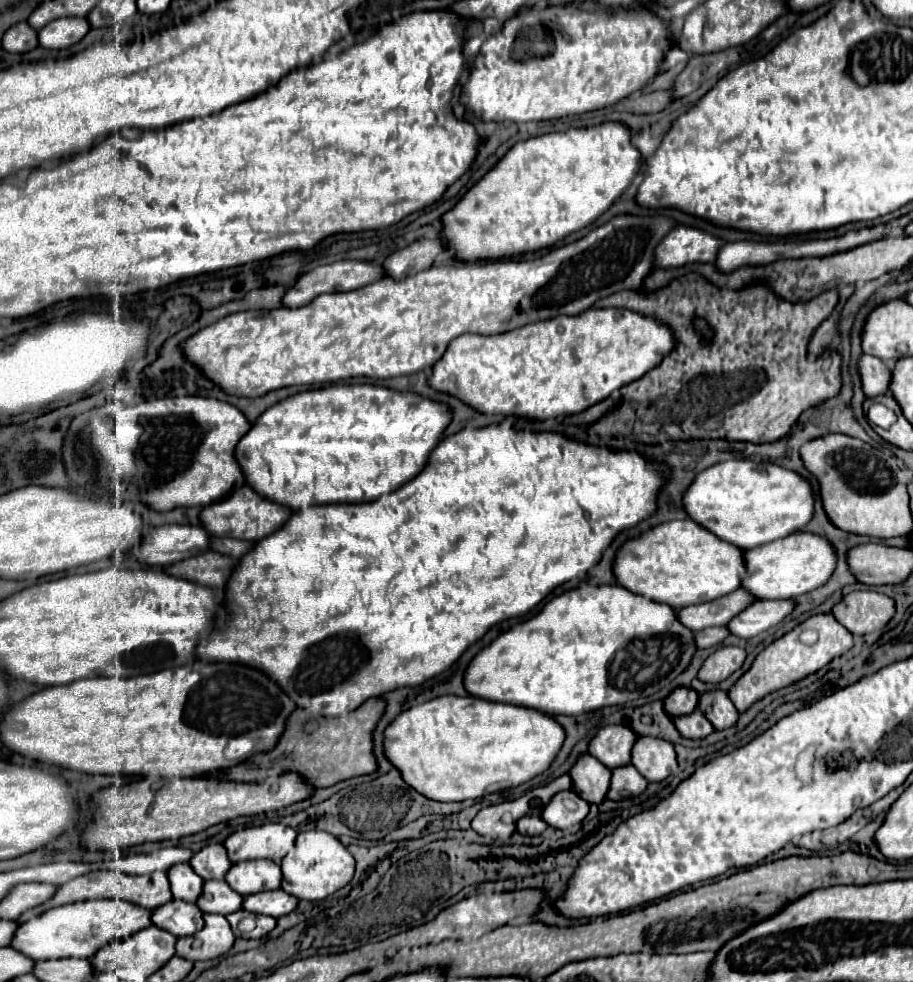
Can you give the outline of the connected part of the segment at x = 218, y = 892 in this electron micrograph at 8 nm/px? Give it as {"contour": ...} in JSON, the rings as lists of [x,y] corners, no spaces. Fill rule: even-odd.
{"contour":[[[204,881],[202,893],[200,893],[196,905],[204,913],[228,915],[228,913],[242,909],[242,901],[244,901],[244,897],[240,893],[236,893],[234,889],[230,889],[230,885],[226,885],[226,881]]]}

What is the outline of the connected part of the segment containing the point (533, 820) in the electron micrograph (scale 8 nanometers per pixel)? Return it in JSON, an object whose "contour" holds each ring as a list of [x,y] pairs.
{"contour":[[[526,815],[516,823],[516,829],[520,835],[540,835],[542,831],[546,831],[546,823],[540,817]]]}

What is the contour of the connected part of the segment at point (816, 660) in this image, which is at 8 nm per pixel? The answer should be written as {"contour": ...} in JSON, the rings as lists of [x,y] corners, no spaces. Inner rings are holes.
{"contour":[[[818,613],[818,615],[812,615],[808,617],[802,625],[798,625],[796,629],[792,629],[790,633],[782,635],[780,639],[772,641],[766,649],[762,649],[758,653],[758,657],[754,659],[752,667],[730,687],[728,695],[734,703],[734,707],[744,713],[754,701],[762,699],[764,695],[776,691],[776,689],[782,689],[814,671],[818,671],[820,667],[824,667],[826,663],[830,663],[834,657],[842,655],[844,651],[848,651],[852,647],[854,639],[852,639],[852,633],[848,629],[842,629],[842,625],[830,615],[830,613]],[[804,629],[816,629],[818,631],[818,641],[814,645],[804,645],[798,635],[800,631]]]}

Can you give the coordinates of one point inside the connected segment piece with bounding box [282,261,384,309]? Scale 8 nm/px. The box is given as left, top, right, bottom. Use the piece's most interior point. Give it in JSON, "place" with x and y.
{"place":[343,275]}

